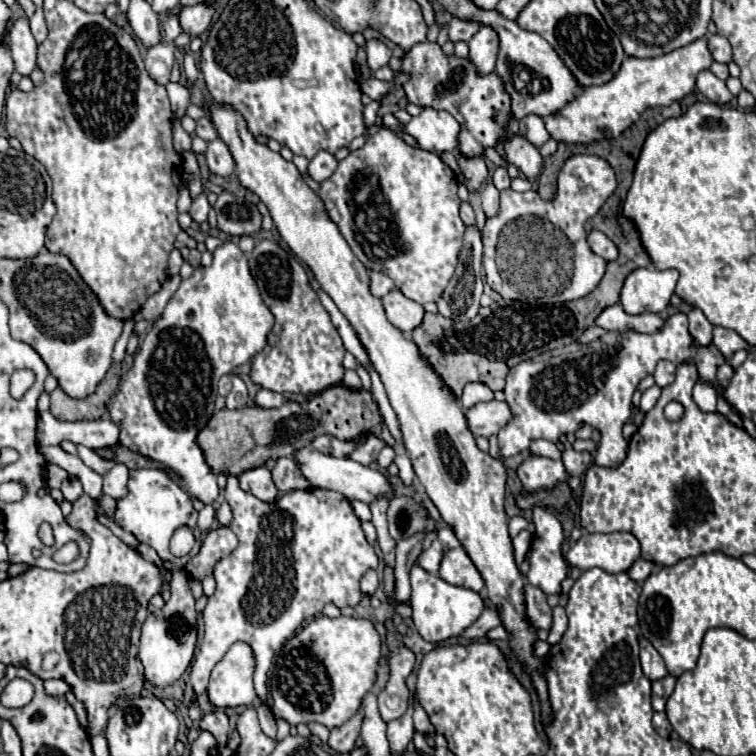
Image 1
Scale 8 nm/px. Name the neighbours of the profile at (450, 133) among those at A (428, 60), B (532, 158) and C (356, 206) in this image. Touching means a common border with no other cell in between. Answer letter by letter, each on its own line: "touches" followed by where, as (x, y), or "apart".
A: touches (452, 116)
B: apart
C: touches (425, 150)

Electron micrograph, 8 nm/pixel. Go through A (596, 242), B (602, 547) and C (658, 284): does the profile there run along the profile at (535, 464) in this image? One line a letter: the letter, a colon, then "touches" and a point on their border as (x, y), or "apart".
A: apart
B: apart
C: apart

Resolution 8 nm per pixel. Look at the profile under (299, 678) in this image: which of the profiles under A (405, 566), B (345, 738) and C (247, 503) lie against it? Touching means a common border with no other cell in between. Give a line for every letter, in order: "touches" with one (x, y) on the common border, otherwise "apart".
A: apart
B: touches (346, 721)
C: touches (294, 635)

